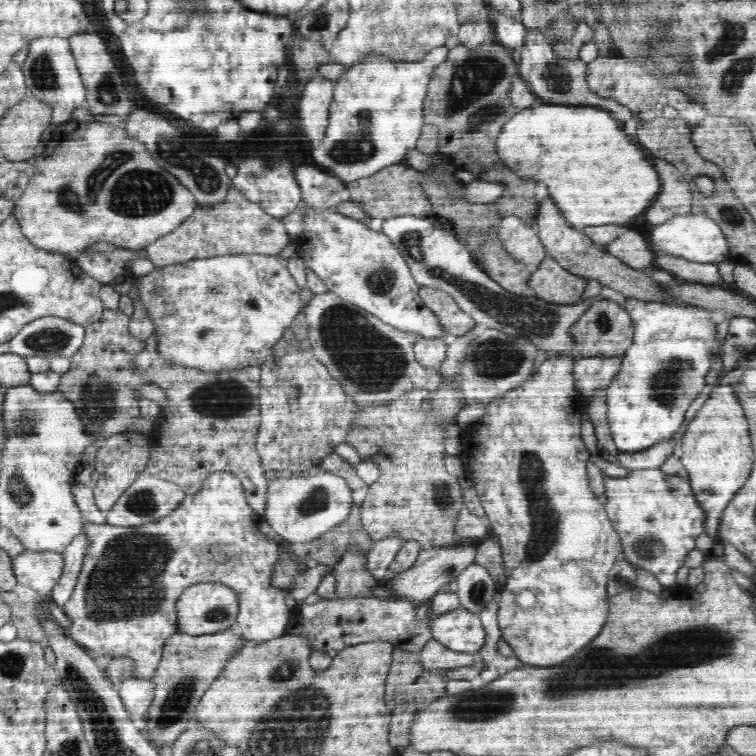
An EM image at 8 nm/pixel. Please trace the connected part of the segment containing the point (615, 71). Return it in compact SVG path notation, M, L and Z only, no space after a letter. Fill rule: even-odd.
M600 55L594 62L588 63L588 71L586 72L586 82L589 84L590 90L598 96L610 98L618 101L619 104L625 105L633 114L638 112L646 112L646 118L642 121L652 121L654 118L662 115L662 110L666 106L670 106L678 110L679 117L687 121L687 125L694 130L703 118L707 116L707 110L698 103L692 103L686 94L679 89L670 89L658 81L656 77L652 77L642 64L636 60L628 60L622 56L604 56Z

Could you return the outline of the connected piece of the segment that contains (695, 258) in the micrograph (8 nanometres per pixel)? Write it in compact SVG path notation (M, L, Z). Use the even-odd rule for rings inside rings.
M690 212L669 218L660 226L652 228L650 242L654 250L664 250L666 254L674 254L692 262L719 263L729 260L730 248L725 232L722 232L716 221L702 213Z

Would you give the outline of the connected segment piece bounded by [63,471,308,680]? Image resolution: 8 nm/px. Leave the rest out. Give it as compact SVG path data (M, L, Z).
M216 471L209 476L202 485L201 491L197 495L186 495L184 500L171 512L167 513L165 517L159 518L158 521L151 521L148 524L140 526L129 527L126 525L110 525L106 523L92 524L84 522L82 532L88 534L89 537L89 550L86 552L85 559L82 562L82 568L77 578L76 587L73 589L73 594L70 600L66 602L63 607L65 617L72 619L72 625L66 631L68 636L76 643L79 644L84 650L89 652L93 657L130 657L137 664L136 672L140 678L144 680L151 680L154 676L158 664L163 656L163 650L166 646L166 639L169 636L178 632L177 625L177 607L176 604L182 596L184 589L190 588L192 584L199 583L199 581L219 581L224 585L228 585L237 593L239 614L237 615L237 623L242 629L242 637L248 641L267 641L272 640L274 637L282 636L286 632L288 622L291 618L292 610L286 606L286 596L292 592L288 588L274 588L272 586L273 571L276 570L276 564L283 562L283 559L290 558L297 567L298 574L306 571L305 558L299 557L293 551L293 543L288 539L278 535L276 531L268 524L263 515L254 512L254 509L248 504L245 497L245 490L242 486L241 480L231 472Z

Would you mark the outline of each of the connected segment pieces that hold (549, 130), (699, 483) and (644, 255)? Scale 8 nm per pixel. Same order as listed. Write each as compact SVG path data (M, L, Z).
M560 104L520 109L503 127L498 136L497 153L505 160L509 169L516 170L521 177L530 176L542 180L560 212L566 216L570 226L582 231L585 226L622 224L628 218L642 214L661 191L661 178L650 164L640 146L630 142L624 134L622 124L612 113L602 108L572 108Z
M728 377L722 384L717 385L720 388L710 394L710 398L704 402L704 406L698 410L695 418L687 425L678 448L681 452L682 464L688 471L688 479L692 491L694 491L694 496L705 510L703 532L715 540L717 540L719 534L723 509L732 500L734 493L742 488L742 485L746 482L746 476L750 476L752 460L754 460L754 451L750 448L750 436L748 436L748 422L744 418L744 412L742 412L742 406L738 402L738 398L734 396L732 382L728 382L730 379Z
M634 230L624 232L620 238L608 244L608 252L618 256L624 264L635 268L646 270L654 262L654 252L650 250L646 238Z

